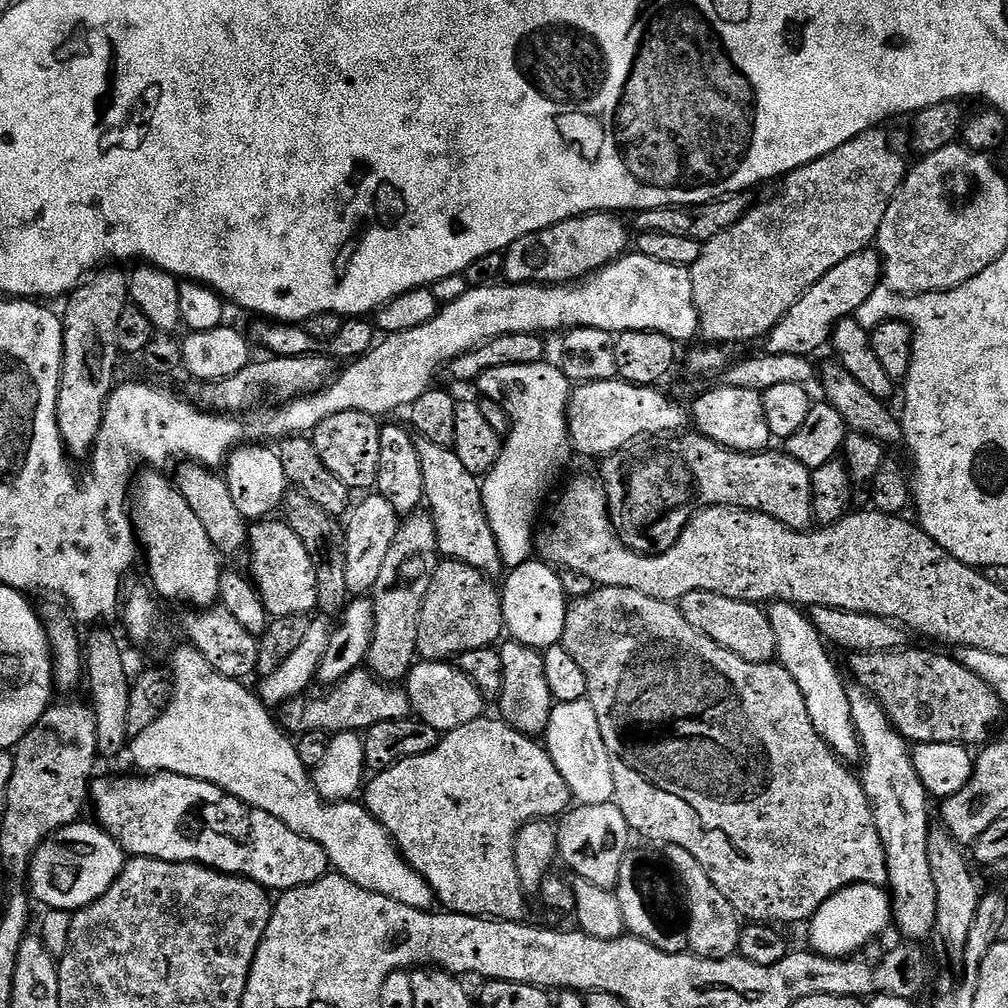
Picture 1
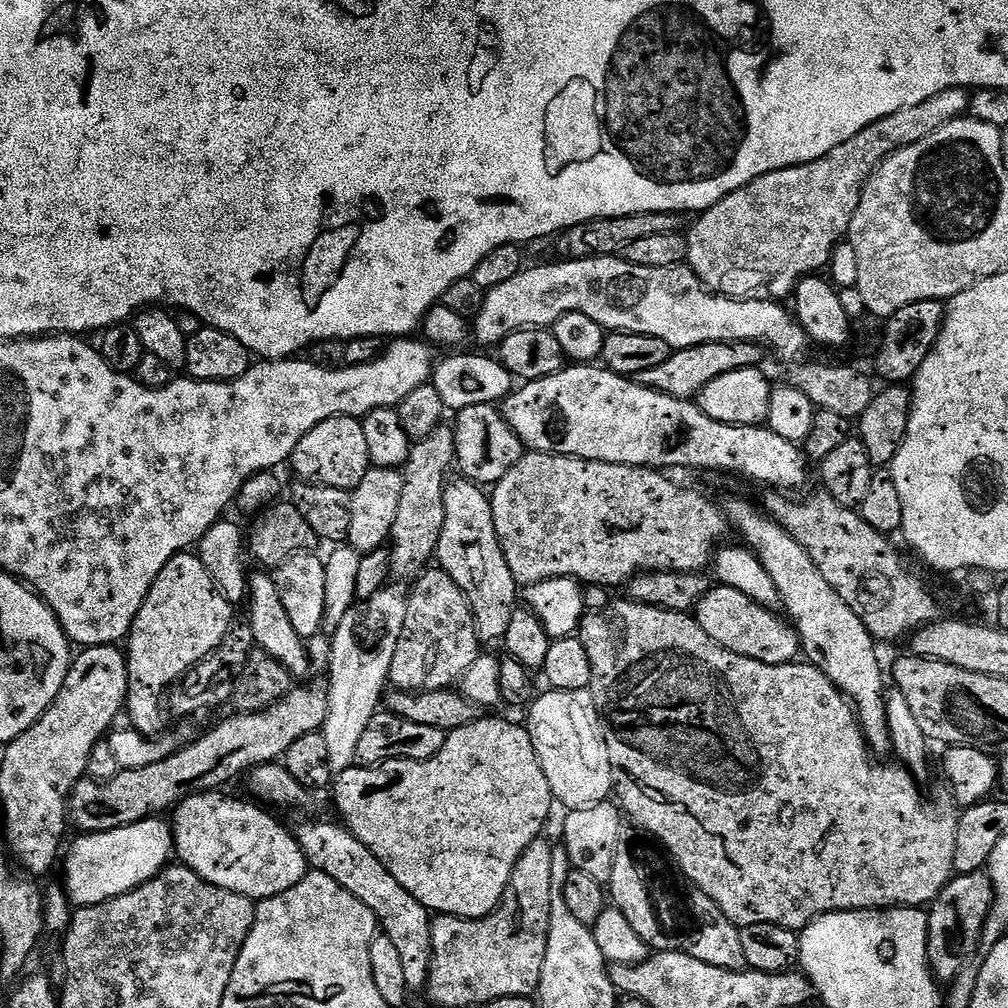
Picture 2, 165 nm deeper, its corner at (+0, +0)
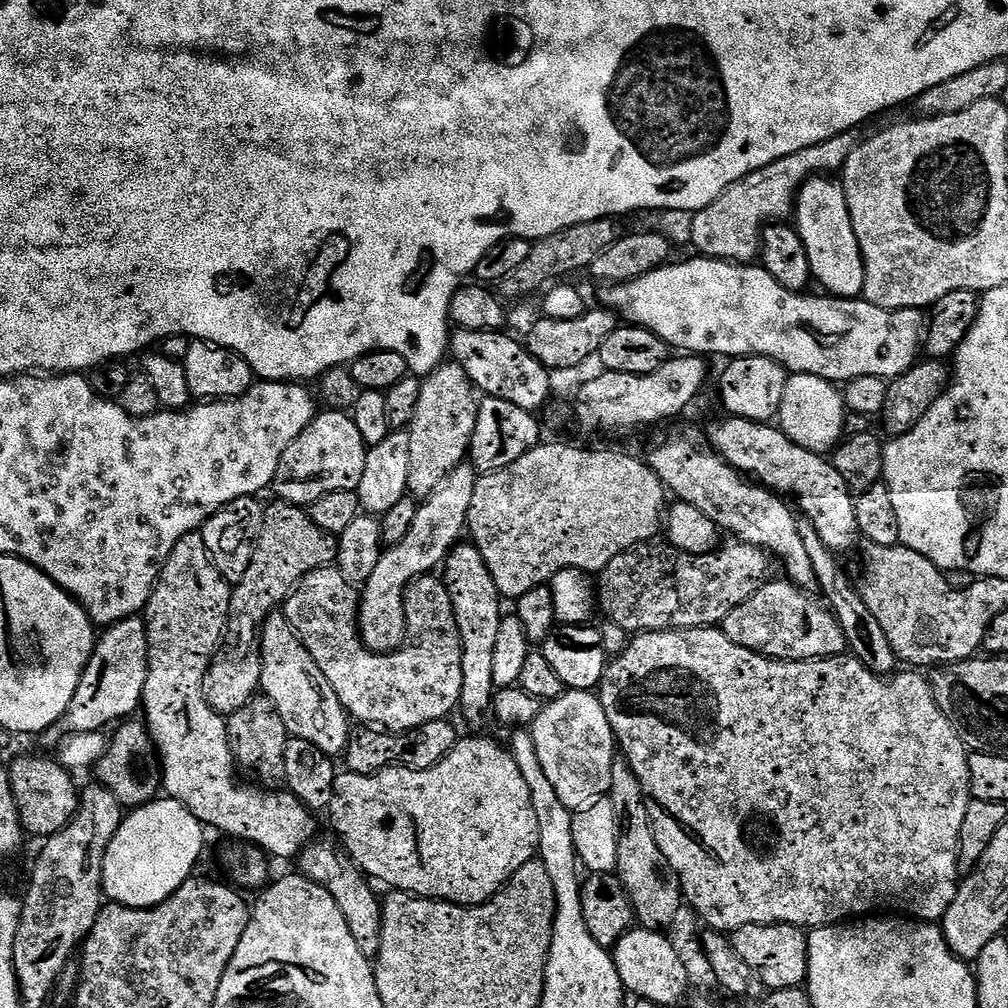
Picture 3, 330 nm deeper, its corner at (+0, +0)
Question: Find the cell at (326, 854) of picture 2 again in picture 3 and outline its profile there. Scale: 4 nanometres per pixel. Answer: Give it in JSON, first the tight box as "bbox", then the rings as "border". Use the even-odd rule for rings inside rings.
{"bbox":[142,530,317,861],"border":[[[197,530],[188,532],[174,546],[174,550],[170,550],[170,554],[166,558],[163,568],[160,570],[160,577],[156,583],[156,589],[152,591],[152,597],[148,600],[148,607],[146,609],[146,623],[148,626],[148,677],[146,678],[146,686],[144,687],[142,716],[147,723],[148,732],[152,736],[152,741],[156,744],[158,749],[160,767],[162,769],[163,791],[167,793],[171,799],[182,802],[182,806],[186,806],[186,810],[190,810],[190,814],[194,814],[194,818],[198,818],[200,823],[207,826],[209,829],[217,828],[218,831],[225,832],[228,836],[237,836],[237,838],[240,839],[237,841],[247,842],[252,846],[259,846],[269,857],[275,858],[275,856],[277,856],[280,860],[295,861],[300,853],[317,839],[315,820],[317,817],[311,809],[304,805],[303,802],[289,790],[282,790],[282,792],[267,792],[267,790],[264,789],[267,787],[256,786],[260,788],[251,788],[248,784],[239,784],[239,782],[236,781],[236,772],[238,773],[238,768],[232,759],[232,751],[230,750],[230,742],[228,741],[228,721],[221,713],[215,712],[208,704],[206,695],[208,667],[212,664],[213,660],[216,659],[218,649],[221,647],[222,641],[226,636],[228,611],[230,610],[230,602],[232,601],[232,590],[233,585],[222,578],[222,574],[214,566],[210,554],[206,550],[203,531]]]}

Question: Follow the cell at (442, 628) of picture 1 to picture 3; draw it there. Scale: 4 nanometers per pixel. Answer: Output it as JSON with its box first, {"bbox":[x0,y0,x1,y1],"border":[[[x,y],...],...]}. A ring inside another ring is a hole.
{"bbox":[282,566,462,732],"border":[[[329,566],[307,573],[282,605],[284,617],[290,626],[294,626],[306,650],[310,650],[310,658],[318,662],[318,670],[322,670],[330,686],[334,686],[334,694],[338,694],[344,711],[353,721],[360,720],[356,722],[385,732],[409,732],[426,722],[451,717],[451,712],[457,711],[462,694],[462,642],[447,584],[436,574],[419,576],[404,594],[404,609],[408,635],[402,647],[387,654],[377,654],[368,651],[360,638],[360,592],[357,585],[346,582],[339,568]]]}

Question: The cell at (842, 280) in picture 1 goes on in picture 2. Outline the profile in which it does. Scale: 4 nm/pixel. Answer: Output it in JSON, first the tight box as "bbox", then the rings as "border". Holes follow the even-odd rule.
{"bbox":[635,340,765,400],"border":[[[747,340],[746,342],[714,342],[713,344],[699,344],[689,348],[678,348],[673,351],[662,366],[654,366],[654,370],[646,370],[635,376],[638,384],[645,384],[659,392],[670,394],[679,400],[692,400],[699,397],[707,384],[714,382],[714,378],[722,378],[722,374],[730,374],[730,370],[746,370],[763,365],[765,349],[761,345]]]}

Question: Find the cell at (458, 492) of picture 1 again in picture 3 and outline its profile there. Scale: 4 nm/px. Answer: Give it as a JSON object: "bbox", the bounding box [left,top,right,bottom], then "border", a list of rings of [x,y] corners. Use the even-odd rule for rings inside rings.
{"bbox":[442,542,502,720],"border":[[[461,542],[448,553],[442,579],[448,586],[462,642],[462,694],[459,707],[462,712],[464,708],[466,719],[480,720],[484,715],[489,715],[492,698],[498,691],[494,682],[494,650],[498,646],[502,597],[498,586],[494,586],[494,578],[490,578],[490,570],[482,554],[472,542]]]}

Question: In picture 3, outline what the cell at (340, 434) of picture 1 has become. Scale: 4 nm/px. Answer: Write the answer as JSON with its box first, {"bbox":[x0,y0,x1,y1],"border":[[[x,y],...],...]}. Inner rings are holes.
{"bbox":[271,410,369,506],"border":[[[324,410],[313,416],[310,426],[290,442],[286,454],[282,454],[282,462],[278,462],[276,477],[272,479],[271,487],[285,504],[311,506],[326,494],[335,492],[355,492],[362,482],[362,470],[366,470],[366,458],[369,445],[365,444],[362,434],[358,434],[358,426],[352,421],[351,415],[344,410]]]}

